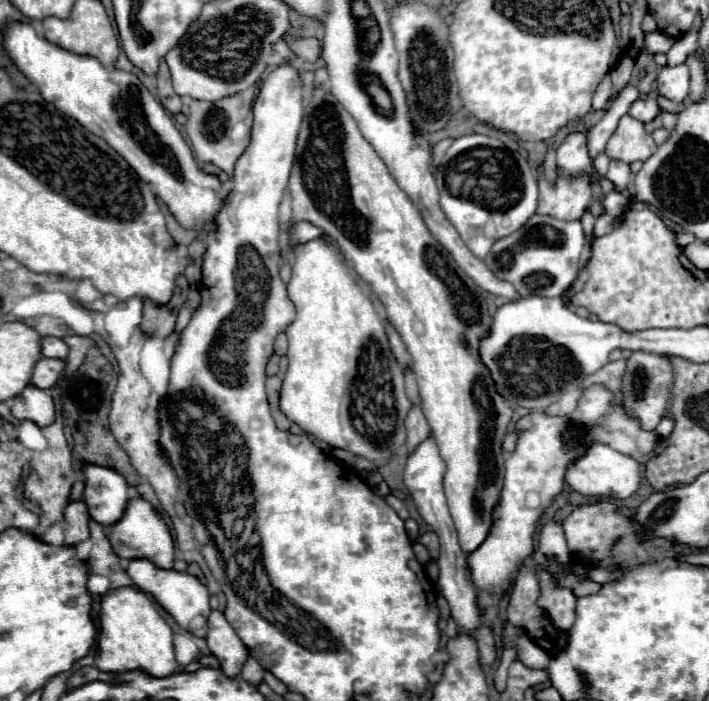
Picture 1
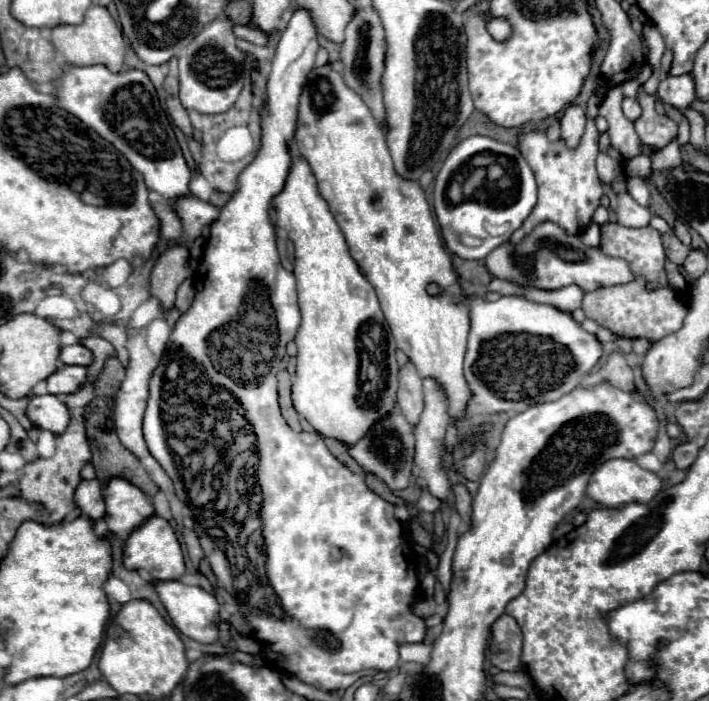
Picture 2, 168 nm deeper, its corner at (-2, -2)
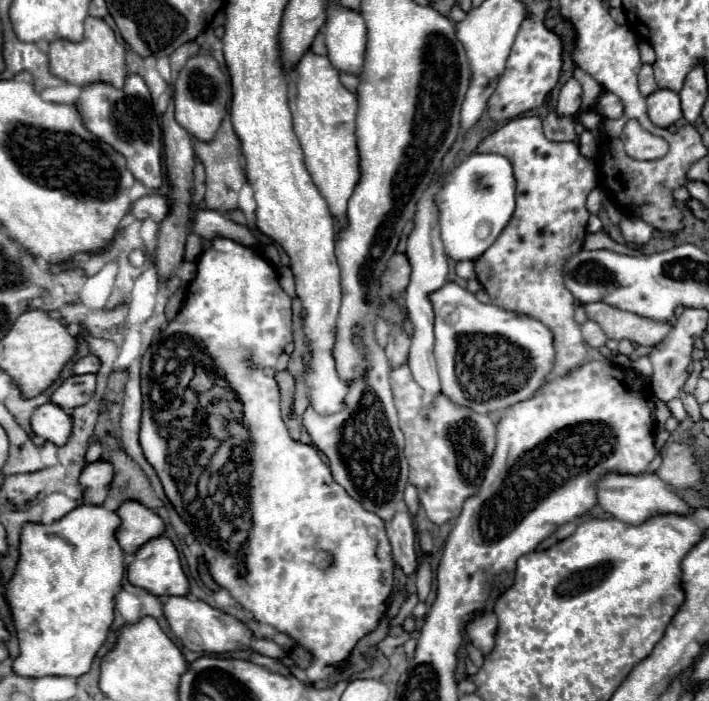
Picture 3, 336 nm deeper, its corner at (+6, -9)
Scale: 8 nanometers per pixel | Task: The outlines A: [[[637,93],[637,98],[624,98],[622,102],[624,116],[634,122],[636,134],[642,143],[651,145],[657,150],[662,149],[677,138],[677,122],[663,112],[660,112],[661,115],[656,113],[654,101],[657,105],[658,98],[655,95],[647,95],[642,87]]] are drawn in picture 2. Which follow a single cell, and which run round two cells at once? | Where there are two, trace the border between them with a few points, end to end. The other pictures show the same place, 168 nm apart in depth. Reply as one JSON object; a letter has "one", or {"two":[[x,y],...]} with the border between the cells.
{"A":{"two":[[637,98],[637,103],[641,107],[641,113],[635,122]]}}

